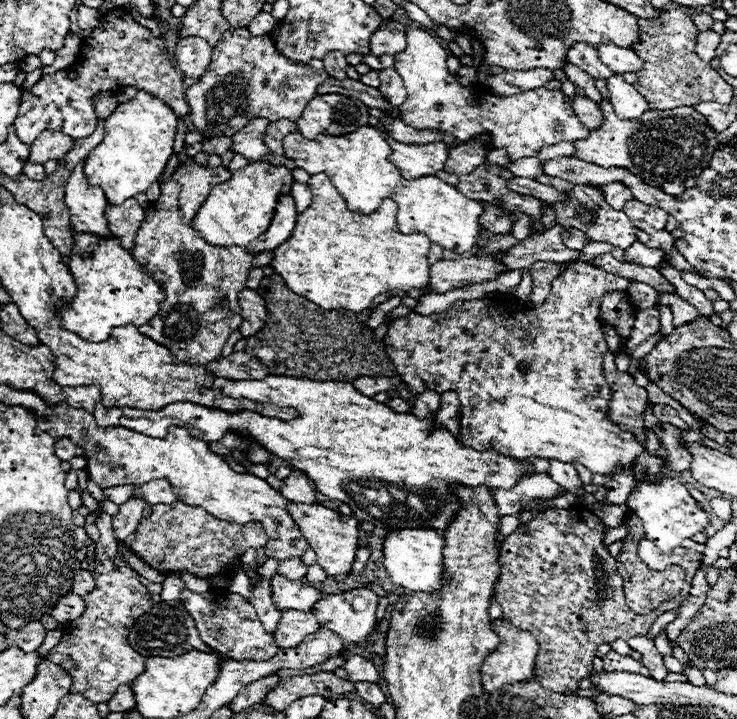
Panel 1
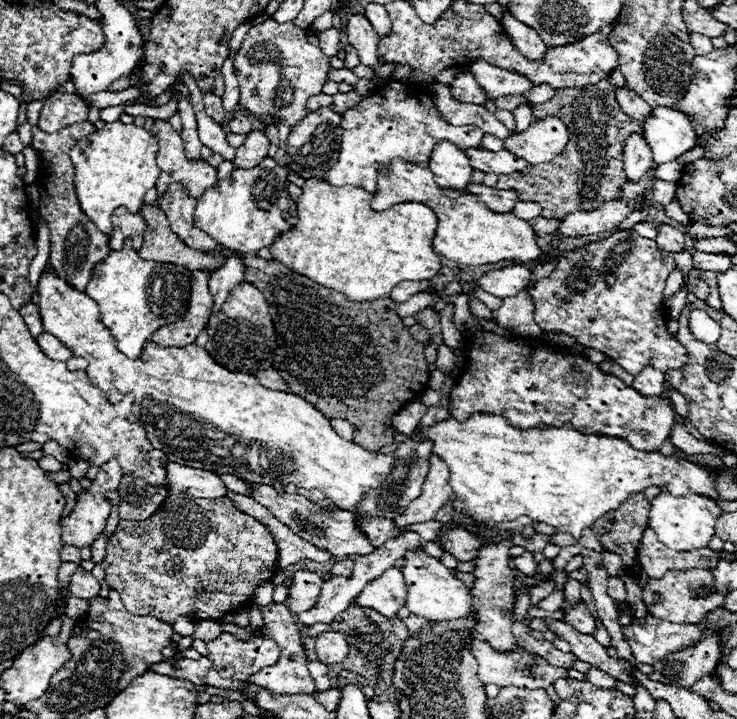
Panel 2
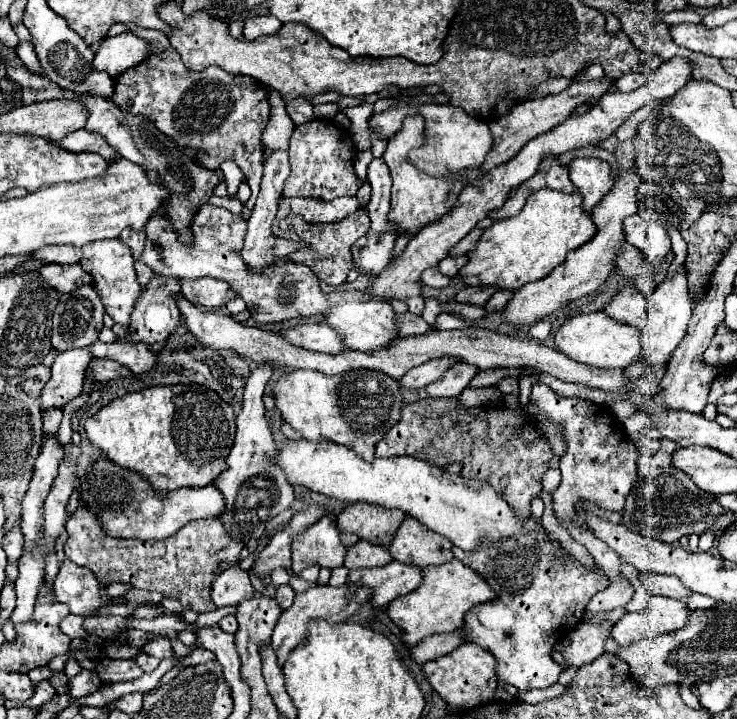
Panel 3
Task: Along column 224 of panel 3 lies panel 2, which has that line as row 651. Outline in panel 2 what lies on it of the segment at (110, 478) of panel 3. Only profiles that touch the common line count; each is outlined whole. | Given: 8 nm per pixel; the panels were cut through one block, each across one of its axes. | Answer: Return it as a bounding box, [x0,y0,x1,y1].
[470,540,516,652]

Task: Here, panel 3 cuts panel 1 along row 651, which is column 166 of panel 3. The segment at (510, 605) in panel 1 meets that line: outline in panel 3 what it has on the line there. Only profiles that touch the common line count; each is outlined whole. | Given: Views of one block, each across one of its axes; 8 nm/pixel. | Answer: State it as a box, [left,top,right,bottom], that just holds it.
[66,506,244,612]

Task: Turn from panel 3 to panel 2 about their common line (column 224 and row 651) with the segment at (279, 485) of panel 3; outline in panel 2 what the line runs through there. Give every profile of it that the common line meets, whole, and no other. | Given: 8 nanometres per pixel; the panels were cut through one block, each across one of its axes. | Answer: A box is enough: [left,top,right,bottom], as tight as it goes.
[466,638,568,690]

